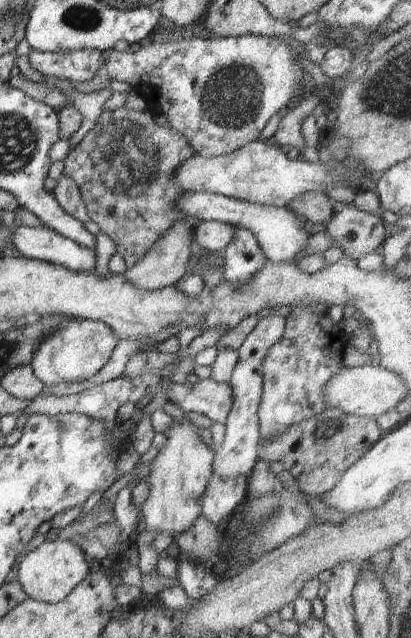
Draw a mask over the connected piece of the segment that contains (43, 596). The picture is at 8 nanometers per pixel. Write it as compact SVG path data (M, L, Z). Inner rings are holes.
M59 538L56 541L44 541L25 551L17 570L18 582L28 599L54 604L62 602L86 578L90 568L85 553L75 540L65 541Z

